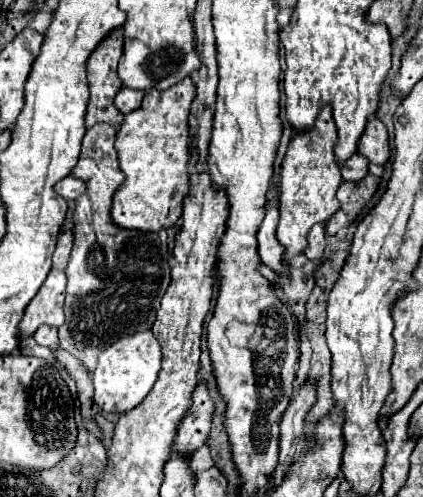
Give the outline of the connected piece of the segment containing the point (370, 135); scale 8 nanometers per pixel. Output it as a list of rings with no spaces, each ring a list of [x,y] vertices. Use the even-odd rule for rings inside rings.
[[[368,116],[368,124],[364,128],[364,136],[358,140],[358,152],[366,156],[372,164],[386,164],[390,158],[390,146],[388,146],[388,132],[386,126],[374,116]]]

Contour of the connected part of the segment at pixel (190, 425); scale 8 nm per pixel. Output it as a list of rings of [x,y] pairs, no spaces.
[[[202,380],[192,394],[192,406],[186,410],[182,424],[178,424],[178,434],[174,438],[172,452],[182,452],[190,456],[206,442],[210,432],[212,410],[214,410],[214,404],[208,396],[206,382]]]

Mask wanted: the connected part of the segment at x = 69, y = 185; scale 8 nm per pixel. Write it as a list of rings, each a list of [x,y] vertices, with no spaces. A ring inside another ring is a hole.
[[[66,176],[66,178],[64,178],[64,180],[60,180],[54,188],[60,192],[60,196],[62,196],[64,200],[72,202],[72,200],[76,200],[76,198],[86,190],[86,184],[84,184],[82,180],[78,180],[78,178]]]

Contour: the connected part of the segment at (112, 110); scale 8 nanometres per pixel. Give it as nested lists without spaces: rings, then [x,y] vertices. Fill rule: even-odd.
[[[118,28],[114,32],[110,32],[110,36],[100,42],[100,46],[96,46],[96,52],[88,60],[88,82],[90,82],[90,104],[88,104],[88,112],[86,112],[86,126],[88,128],[92,128],[96,122],[116,124],[116,116],[120,112],[114,106],[114,96],[124,86],[122,80],[118,78],[116,68],[118,68],[118,60],[123,53],[123,43],[123,30]]]

